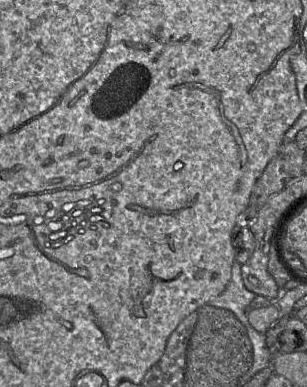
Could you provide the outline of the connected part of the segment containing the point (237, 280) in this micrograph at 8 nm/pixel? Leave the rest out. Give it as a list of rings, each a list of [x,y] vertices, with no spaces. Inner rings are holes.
[[[234,261],[231,280],[226,289],[208,304],[231,311],[242,323],[248,325],[250,324],[248,312],[251,310],[250,305],[255,296],[257,295],[249,291],[243,283],[242,264]]]

